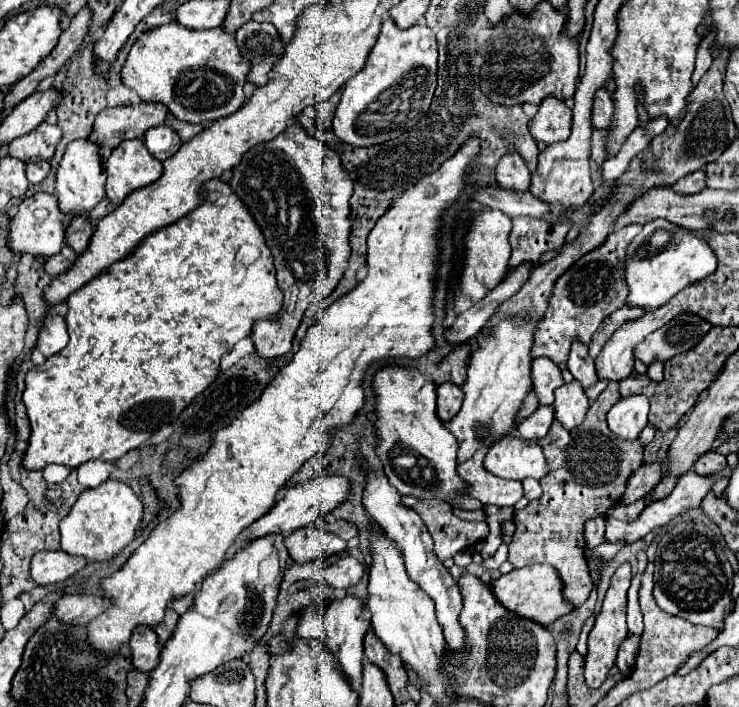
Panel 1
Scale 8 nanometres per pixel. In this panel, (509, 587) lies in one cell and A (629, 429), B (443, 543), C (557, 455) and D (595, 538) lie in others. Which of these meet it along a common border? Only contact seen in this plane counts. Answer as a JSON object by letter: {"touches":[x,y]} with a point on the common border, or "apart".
{"A":"apart","B":"apart","C":{"touches":[557,575]},"D":"apart"}

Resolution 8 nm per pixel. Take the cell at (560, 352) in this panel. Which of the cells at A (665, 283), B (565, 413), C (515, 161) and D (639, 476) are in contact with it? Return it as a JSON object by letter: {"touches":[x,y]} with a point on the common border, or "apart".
{"A":{"touches":[625,264]},"B":"apart","C":"apart","D":"apart"}

